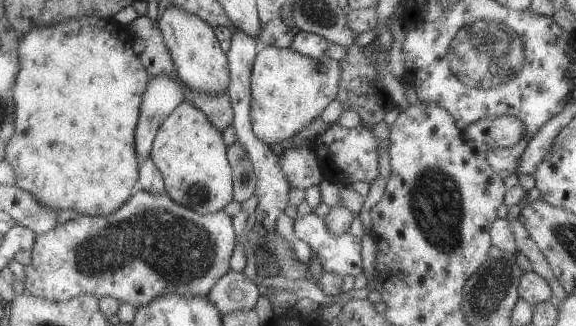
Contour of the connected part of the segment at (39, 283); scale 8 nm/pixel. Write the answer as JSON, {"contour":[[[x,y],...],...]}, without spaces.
{"contour":[[[137,189],[125,205],[109,215],[80,215],[43,235],[35,234],[31,263],[25,265],[23,293],[55,302],[91,293],[99,300],[105,296],[114,297],[137,310],[159,295],[210,296],[215,283],[230,270],[229,261],[237,247],[237,233],[231,220],[224,210],[201,215],[175,203],[169,194],[155,195]]]}

